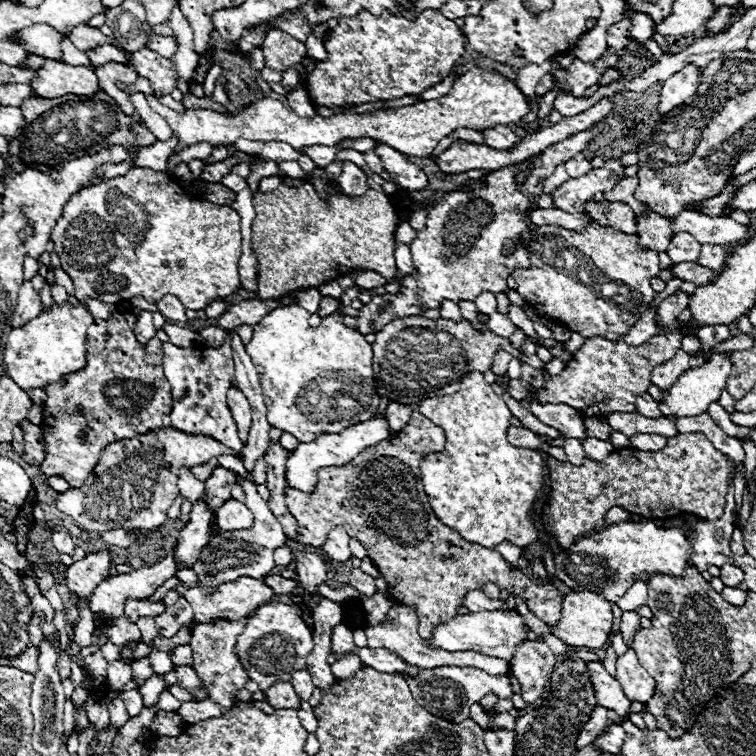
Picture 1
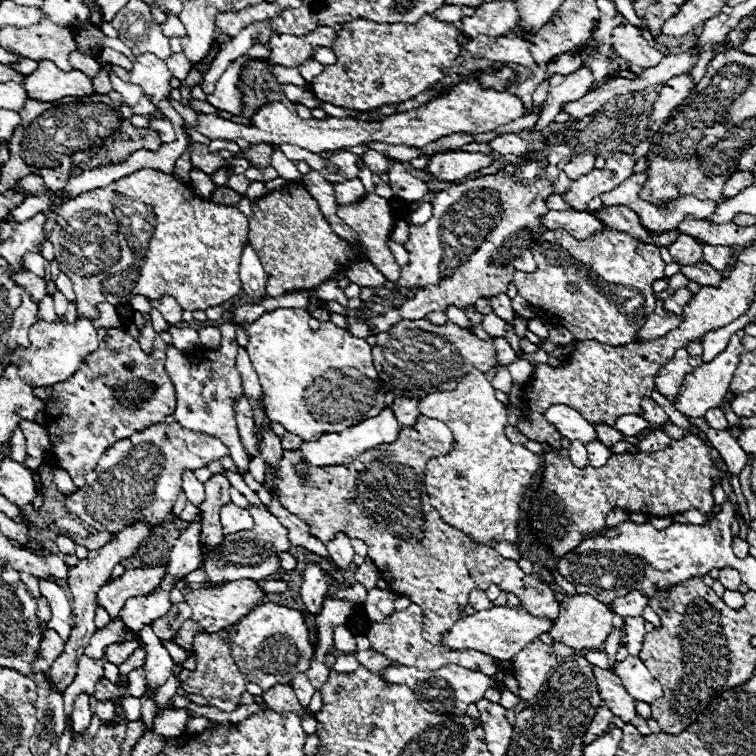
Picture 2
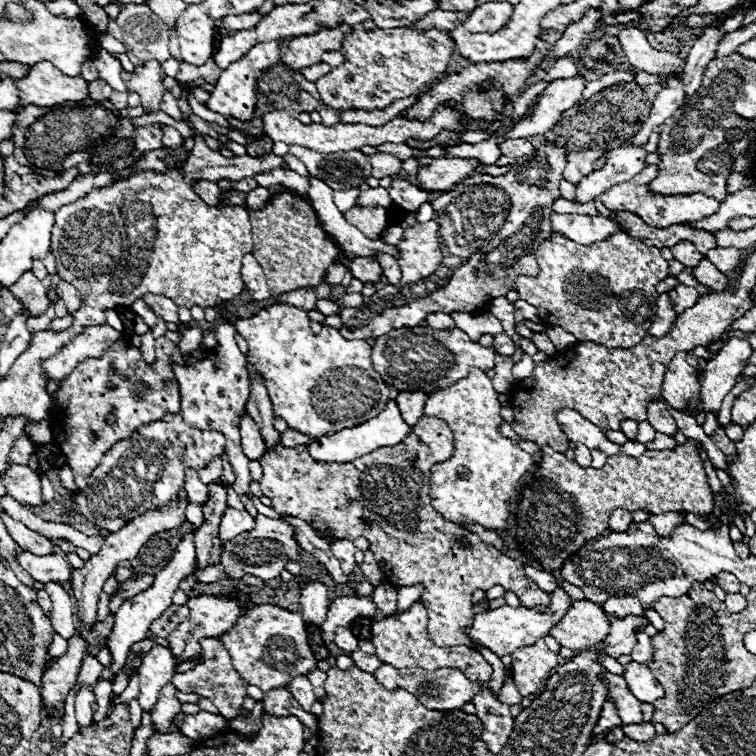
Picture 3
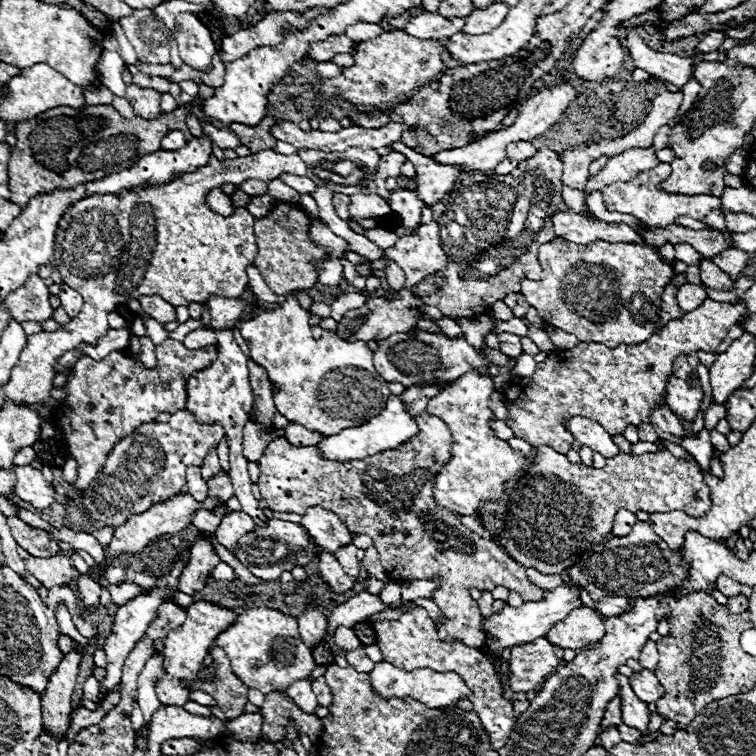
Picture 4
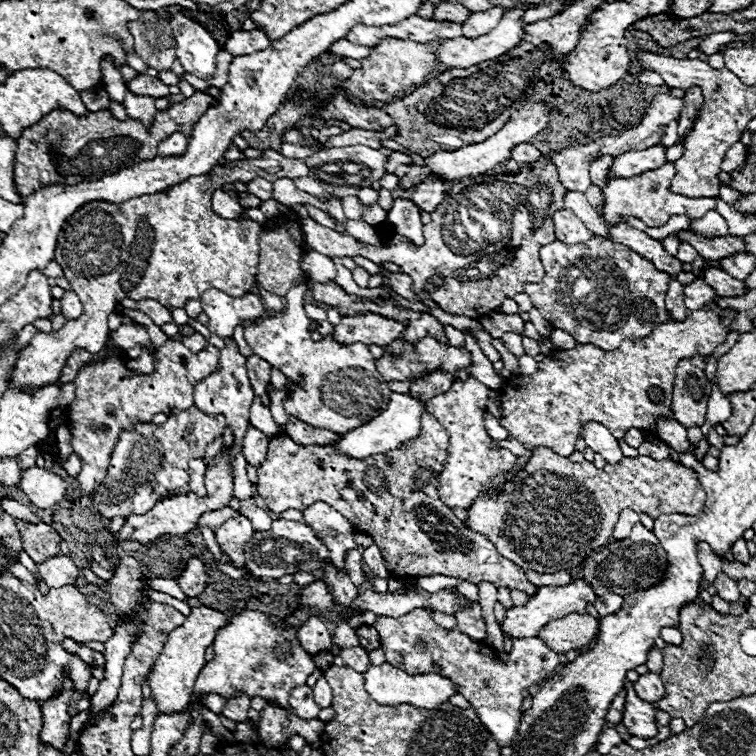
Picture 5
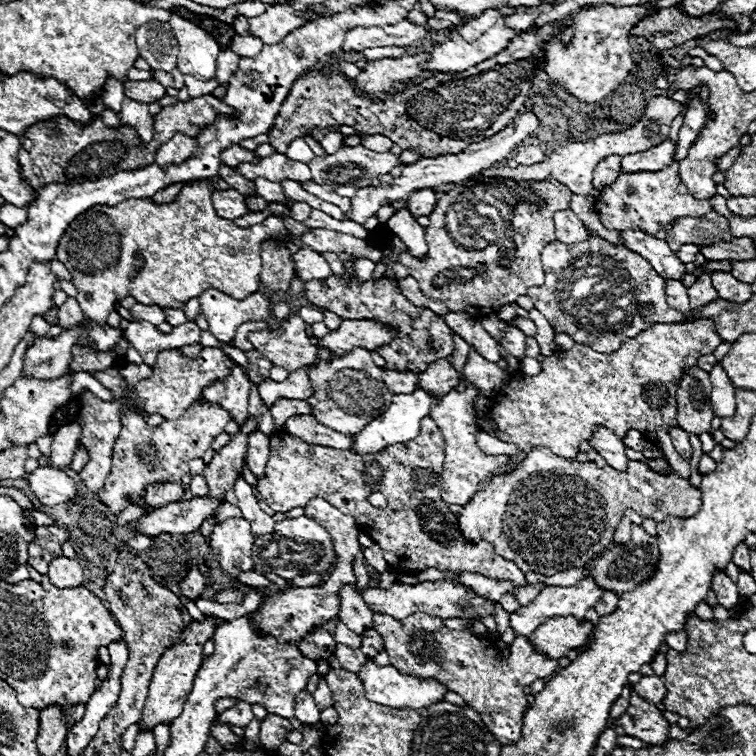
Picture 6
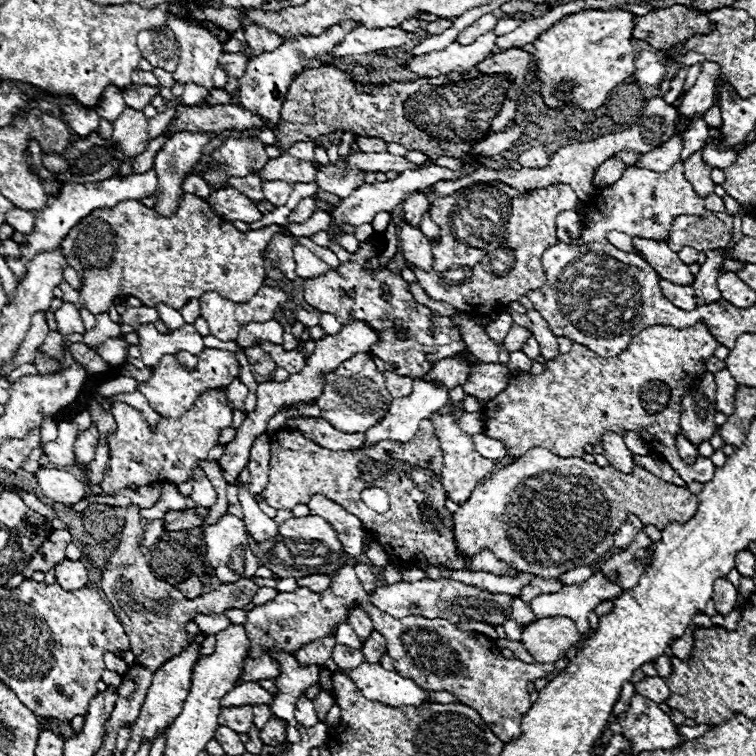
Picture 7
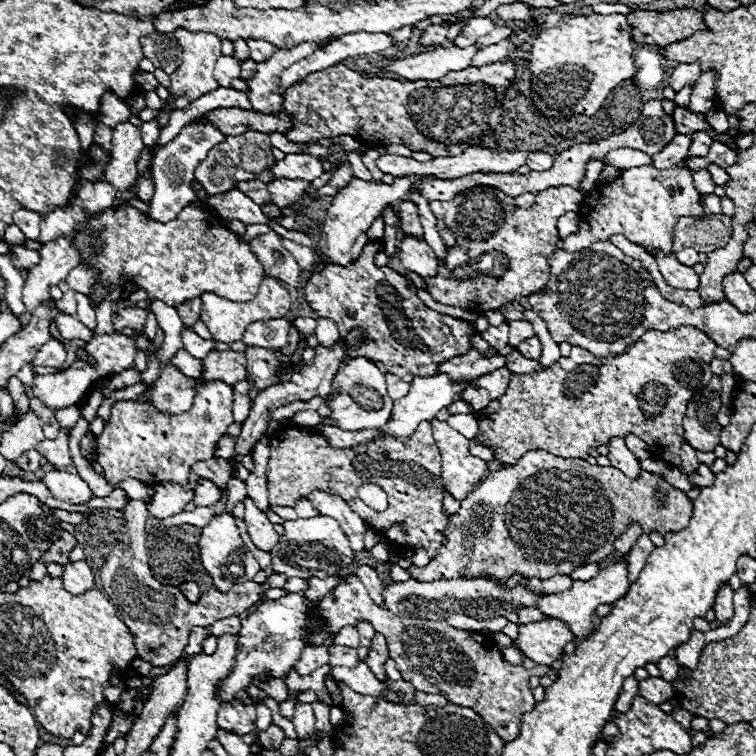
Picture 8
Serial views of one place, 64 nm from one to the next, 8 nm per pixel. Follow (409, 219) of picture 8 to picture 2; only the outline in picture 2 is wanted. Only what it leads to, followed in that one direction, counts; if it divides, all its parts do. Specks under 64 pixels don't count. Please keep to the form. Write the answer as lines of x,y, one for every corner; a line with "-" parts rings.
446,150
442,154
436,154
428,162
430,174
434,174
440,182
454,182
460,180
480,168
492,166
496,160
500,160
500,154
484,154
484,152
462,152
458,150

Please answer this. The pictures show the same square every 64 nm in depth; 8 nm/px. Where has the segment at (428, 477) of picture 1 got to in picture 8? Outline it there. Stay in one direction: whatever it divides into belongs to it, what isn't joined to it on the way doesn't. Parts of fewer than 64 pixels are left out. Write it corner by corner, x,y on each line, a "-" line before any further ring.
430,420
434,440
442,454
442,484
456,500
464,500
470,490
488,474
488,462
470,454
470,440
448,426
448,422

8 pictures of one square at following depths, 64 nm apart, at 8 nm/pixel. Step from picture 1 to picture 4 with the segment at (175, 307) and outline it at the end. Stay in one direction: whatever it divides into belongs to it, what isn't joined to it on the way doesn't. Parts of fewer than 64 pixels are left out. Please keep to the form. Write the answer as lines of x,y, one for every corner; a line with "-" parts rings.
142,296
138,300
142,304
142,308
158,322
166,324
166,322
176,322
176,308
172,304
168,304
166,300
162,300
160,296

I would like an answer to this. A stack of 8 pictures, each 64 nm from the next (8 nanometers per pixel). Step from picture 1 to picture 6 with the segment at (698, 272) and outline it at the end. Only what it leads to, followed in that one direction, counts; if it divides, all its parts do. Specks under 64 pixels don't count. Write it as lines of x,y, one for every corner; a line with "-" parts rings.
712,272
712,284
718,290
718,296
730,302
746,302
752,296
750,284
736,280
730,272

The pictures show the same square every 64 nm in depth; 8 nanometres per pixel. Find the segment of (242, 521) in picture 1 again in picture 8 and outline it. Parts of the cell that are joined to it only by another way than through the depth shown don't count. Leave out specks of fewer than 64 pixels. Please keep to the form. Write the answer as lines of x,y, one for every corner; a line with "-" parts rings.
222,512
222,514
214,516
202,528
202,536
200,536
198,546
200,546
202,566
208,570
208,574
214,580
214,586
218,590
226,592
226,590
230,590
238,582
252,580
258,574
258,570
260,570
256,558
252,556
252,552
246,548
246,544
240,538
240,532
238,532
238,526
236,526
236,518
232,514
228,514
228,512

